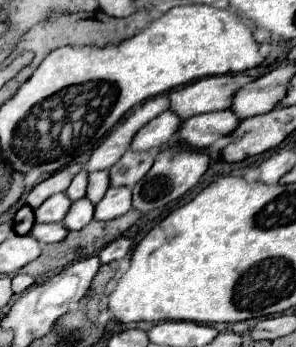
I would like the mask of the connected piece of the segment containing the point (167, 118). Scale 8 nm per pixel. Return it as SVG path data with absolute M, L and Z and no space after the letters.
M170 110L162 112L158 118L150 120L146 126L142 126L142 130L138 130L138 136L134 136L134 142L130 142L130 150L144 152L154 146L164 146L166 142L176 138L180 122L182 120L176 114L172 114Z

